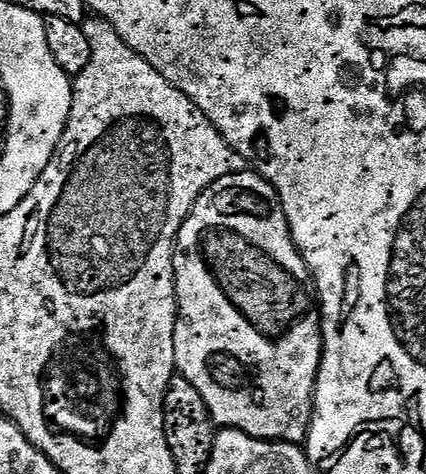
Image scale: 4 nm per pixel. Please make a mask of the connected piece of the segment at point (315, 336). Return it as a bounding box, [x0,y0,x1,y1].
[172,169,324,444]

